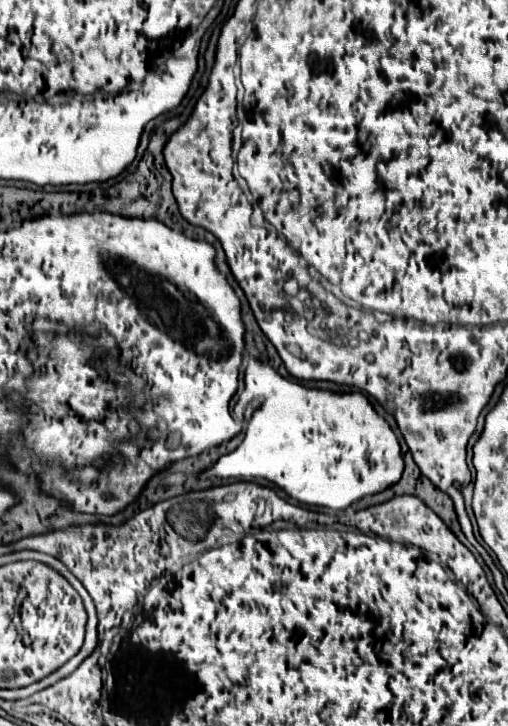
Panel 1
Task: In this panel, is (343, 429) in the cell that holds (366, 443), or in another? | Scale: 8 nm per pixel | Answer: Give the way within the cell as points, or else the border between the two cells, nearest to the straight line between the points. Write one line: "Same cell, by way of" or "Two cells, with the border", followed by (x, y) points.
Same cell, by way of (362, 447)

